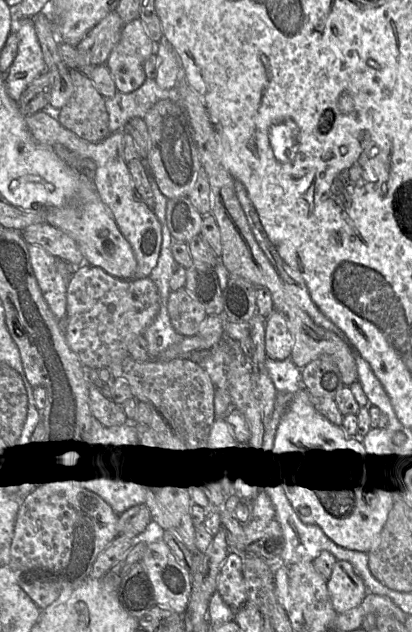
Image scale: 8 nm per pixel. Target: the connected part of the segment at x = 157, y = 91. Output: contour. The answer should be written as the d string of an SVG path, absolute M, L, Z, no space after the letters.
M149 78L133 92L117 91L114 96L105 98L105 107L109 114L109 131L122 132L131 118L144 118L155 103L165 99L180 103L180 96L176 95L174 88L163 89L154 79Z

